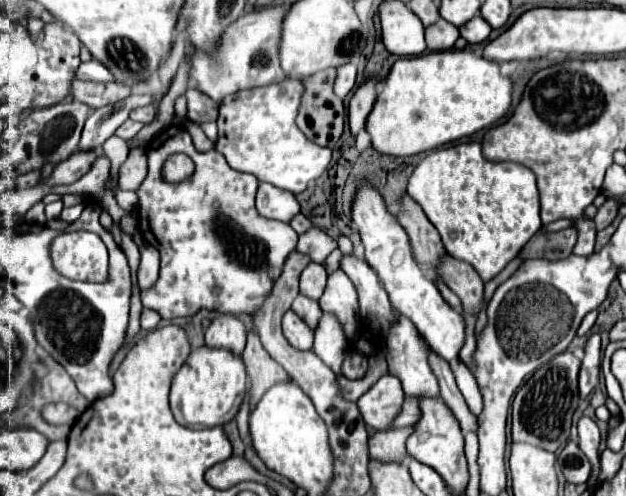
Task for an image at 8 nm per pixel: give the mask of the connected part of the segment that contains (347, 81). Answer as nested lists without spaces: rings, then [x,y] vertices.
[[[348,63],[348,65],[342,65],[338,69],[338,75],[336,75],[336,81],[334,81],[334,93],[344,99],[352,87],[354,87],[354,77],[356,77],[356,65],[354,63]]]

